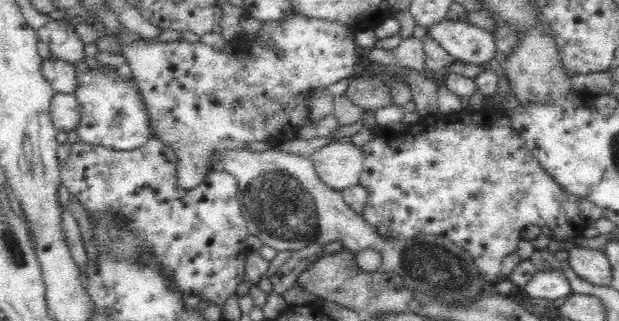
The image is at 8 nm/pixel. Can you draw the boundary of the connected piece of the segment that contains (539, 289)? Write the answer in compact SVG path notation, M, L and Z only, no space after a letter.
M538 270L534 277L524 286L529 298L554 301L572 294L569 281L560 270Z

